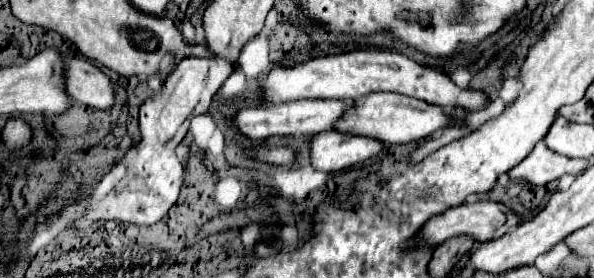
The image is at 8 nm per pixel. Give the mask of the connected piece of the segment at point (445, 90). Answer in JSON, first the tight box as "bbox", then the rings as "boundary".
{"bbox":[262,51,490,111],"boundary":[[[350,51],[334,57],[316,57],[292,69],[272,69],[266,81],[262,83],[262,91],[268,101],[294,101],[294,99],[342,99],[342,101],[358,101],[370,93],[400,93],[406,97],[416,97],[428,101],[430,105],[440,107],[460,107],[464,111],[482,111],[488,107],[490,97],[484,91],[476,91],[472,87],[458,87],[448,75],[420,65],[406,55],[392,51]]]}

